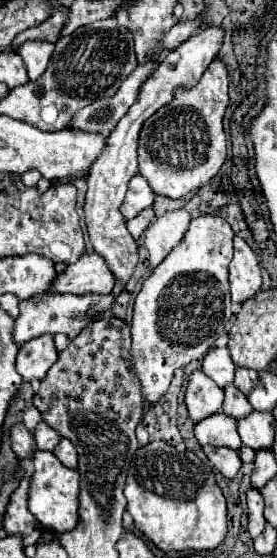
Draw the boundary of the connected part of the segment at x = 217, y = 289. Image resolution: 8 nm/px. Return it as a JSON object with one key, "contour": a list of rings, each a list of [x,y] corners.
{"contour":[[[204,214],[190,222],[184,238],[144,280],[132,316],[132,372],[140,380],[146,404],[156,404],[168,390],[176,368],[202,358],[232,318],[228,264],[234,232],[222,216]]]}

